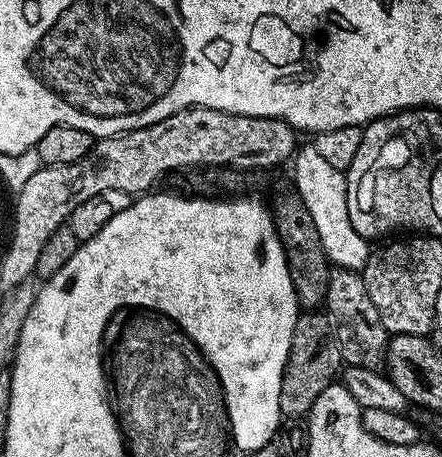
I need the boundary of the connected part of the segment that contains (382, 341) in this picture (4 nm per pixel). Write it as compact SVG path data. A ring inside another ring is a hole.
M332 269L327 281L325 313L331 319L331 337L343 357L342 363L377 370L382 367L387 356L389 335L381 316L365 288L362 273L353 270Z

